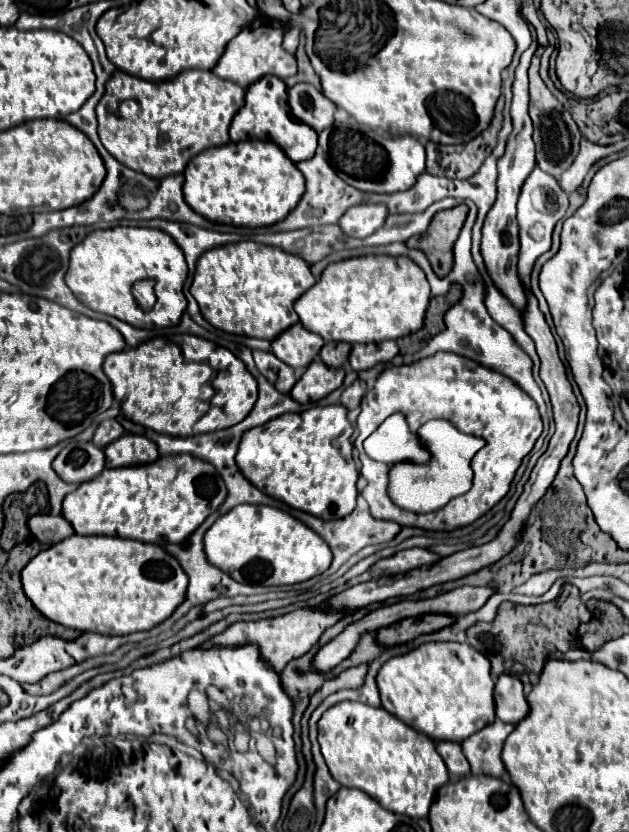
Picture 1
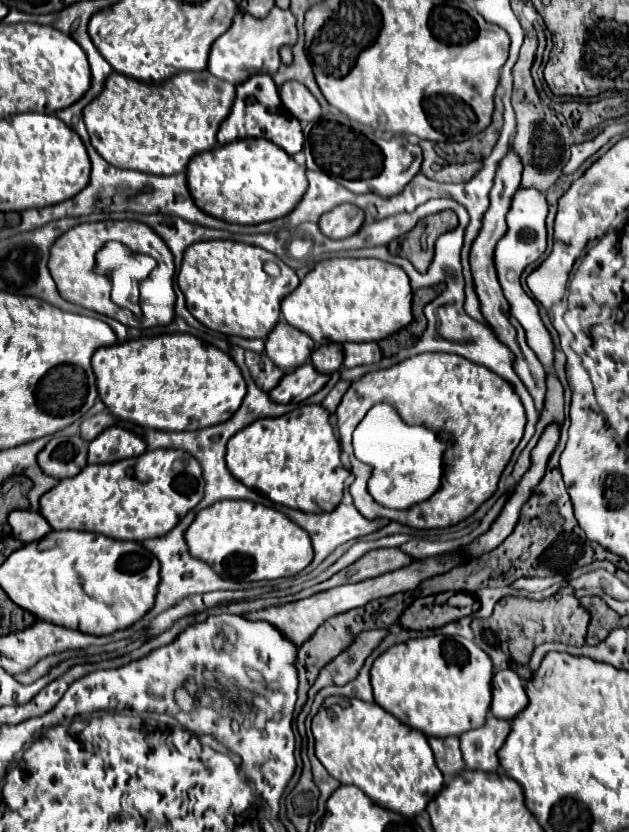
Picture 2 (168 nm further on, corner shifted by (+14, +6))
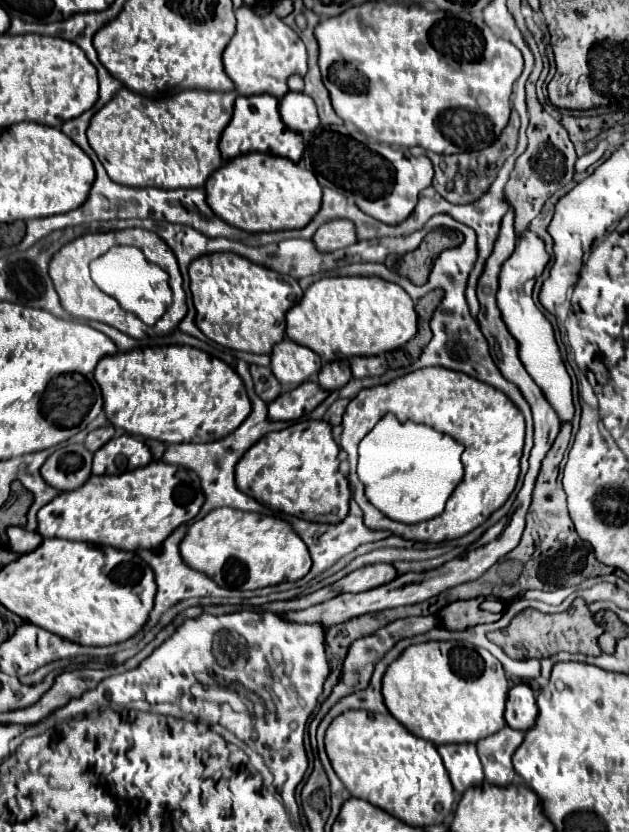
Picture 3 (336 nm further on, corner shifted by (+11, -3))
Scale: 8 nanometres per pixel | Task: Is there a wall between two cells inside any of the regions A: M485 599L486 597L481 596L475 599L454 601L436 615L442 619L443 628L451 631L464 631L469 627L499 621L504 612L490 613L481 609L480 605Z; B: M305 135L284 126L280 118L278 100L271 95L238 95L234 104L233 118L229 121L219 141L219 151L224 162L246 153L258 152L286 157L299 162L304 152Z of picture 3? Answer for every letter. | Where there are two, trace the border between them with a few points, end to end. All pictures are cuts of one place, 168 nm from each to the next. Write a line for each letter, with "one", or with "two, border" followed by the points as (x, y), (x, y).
A: one
B: one

